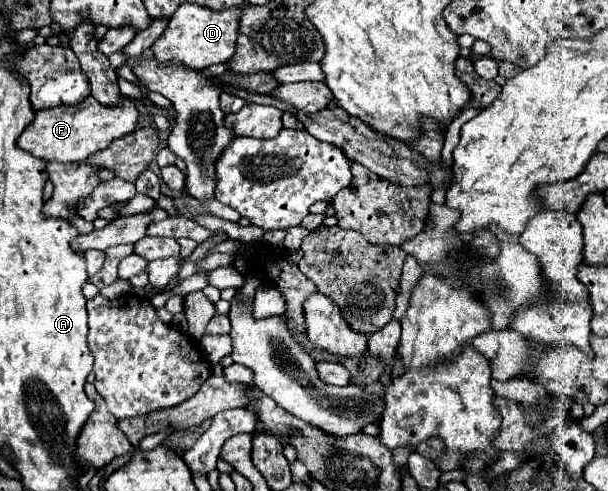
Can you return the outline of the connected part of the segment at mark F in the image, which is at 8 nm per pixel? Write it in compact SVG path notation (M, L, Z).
M121 95L121 103L115 107L101 105L97 99L87 97L81 105L59 105L57 109L37 111L31 125L23 131L17 145L31 155L45 161L85 161L89 155L107 149L115 139L121 139L135 131L139 113L133 99Z

